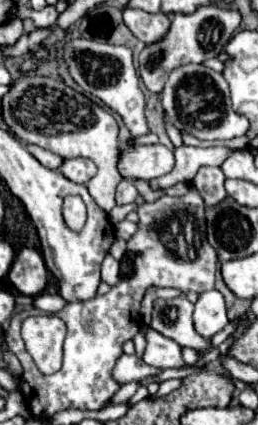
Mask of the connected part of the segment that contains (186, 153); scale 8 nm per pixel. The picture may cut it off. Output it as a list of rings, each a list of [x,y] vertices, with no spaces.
[[[189,145],[175,147],[175,151],[179,151],[175,153],[175,169],[167,177],[151,179],[151,187],[165,189],[175,185],[177,181],[189,183],[199,167],[221,165],[233,153],[233,149],[229,147],[189,147]]]

